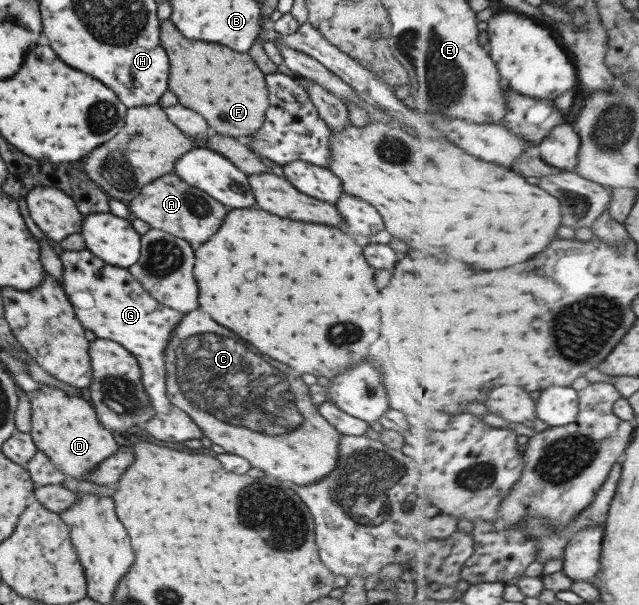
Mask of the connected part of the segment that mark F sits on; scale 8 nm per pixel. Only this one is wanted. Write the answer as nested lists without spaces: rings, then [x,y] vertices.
[[[164,20],[159,31],[161,44],[169,57],[169,86],[168,89],[176,95],[179,103],[194,109],[196,113],[202,113],[206,117],[208,125],[223,136],[238,138],[249,136],[257,132],[264,123],[266,110],[269,106],[269,92],[265,82],[265,74],[256,67],[256,63],[250,59],[248,53],[236,53],[232,49],[226,49],[227,45],[210,44],[206,45],[203,41],[186,41],[182,33],[173,24],[173,21]]]

